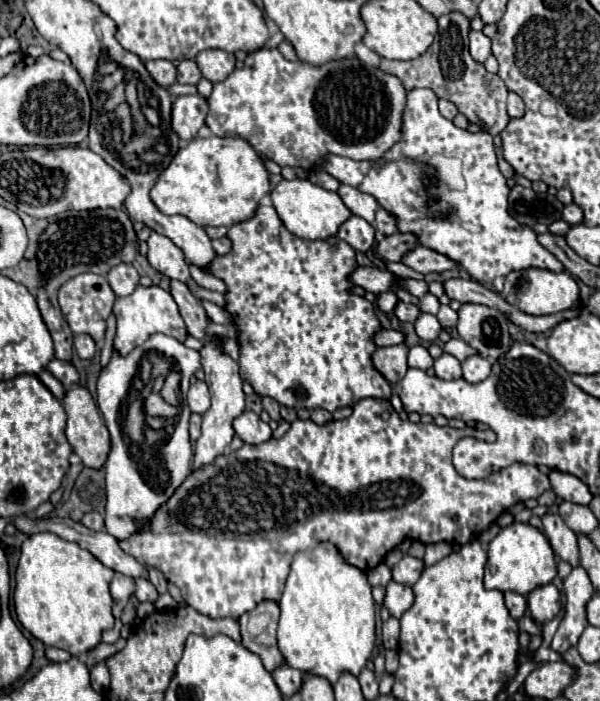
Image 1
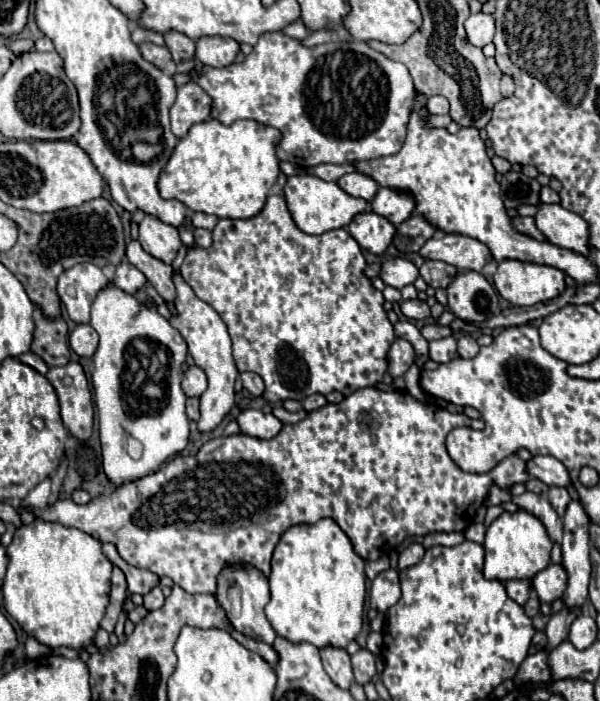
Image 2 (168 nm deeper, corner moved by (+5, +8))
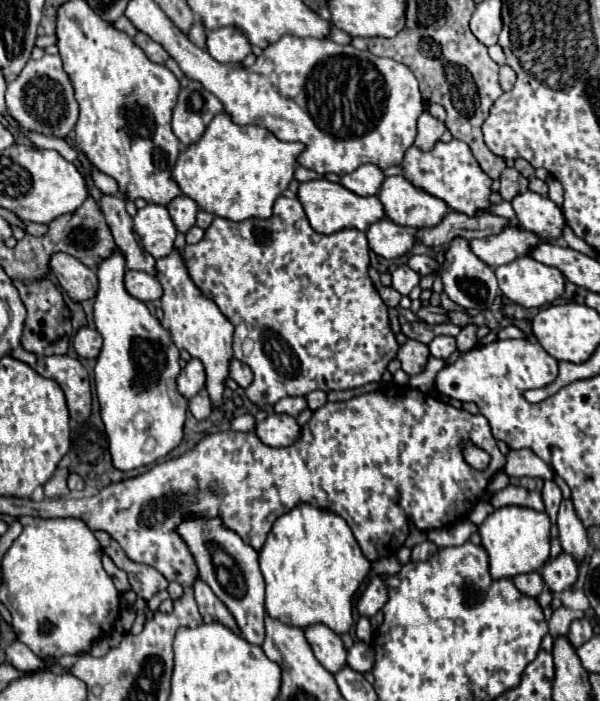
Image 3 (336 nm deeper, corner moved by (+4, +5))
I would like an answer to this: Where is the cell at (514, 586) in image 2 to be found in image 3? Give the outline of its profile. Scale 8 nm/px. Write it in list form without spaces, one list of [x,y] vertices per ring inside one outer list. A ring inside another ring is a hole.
[[[531,572],[531,574],[521,574],[521,576],[515,576],[513,578],[517,590],[521,590],[521,594],[525,596],[531,596],[531,598],[537,598],[541,594],[541,590],[545,588],[543,584],[543,578],[539,572]]]

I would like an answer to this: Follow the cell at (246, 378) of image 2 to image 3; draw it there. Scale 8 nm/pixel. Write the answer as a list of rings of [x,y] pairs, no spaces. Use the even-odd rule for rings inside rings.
[[[233,360],[229,370],[231,370],[231,378],[233,378],[241,388],[247,388],[247,386],[253,382],[253,372],[249,370],[249,366],[241,364],[239,360]]]

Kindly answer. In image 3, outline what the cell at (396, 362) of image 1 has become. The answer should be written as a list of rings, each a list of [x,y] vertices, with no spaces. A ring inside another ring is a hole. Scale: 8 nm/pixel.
[[[407,340],[403,346],[399,346],[399,352],[397,352],[401,370],[409,376],[415,376],[425,368],[427,356],[429,356],[429,348],[417,340]]]

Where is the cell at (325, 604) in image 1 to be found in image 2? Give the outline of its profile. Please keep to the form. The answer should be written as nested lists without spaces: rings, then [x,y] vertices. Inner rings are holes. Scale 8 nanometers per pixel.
[[[320,519],[312,525],[294,525],[286,529],[274,547],[270,565],[270,601],[266,605],[266,617],[280,637],[286,637],[292,643],[306,641],[316,647],[346,647],[352,639],[356,639],[362,629],[362,611],[366,597],[364,559],[354,551],[348,535],[338,527],[334,519]]]

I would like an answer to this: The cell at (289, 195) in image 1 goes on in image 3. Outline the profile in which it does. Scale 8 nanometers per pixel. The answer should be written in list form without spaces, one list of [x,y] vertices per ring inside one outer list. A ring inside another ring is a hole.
[[[311,180],[311,182],[303,182],[299,184],[299,192],[297,192],[303,210],[309,218],[309,224],[315,232],[319,234],[335,234],[343,228],[357,228],[357,230],[367,230],[373,222],[385,218],[385,210],[379,202],[377,196],[357,196],[353,192],[349,192],[347,188],[343,188],[341,184],[333,184],[329,180]]]

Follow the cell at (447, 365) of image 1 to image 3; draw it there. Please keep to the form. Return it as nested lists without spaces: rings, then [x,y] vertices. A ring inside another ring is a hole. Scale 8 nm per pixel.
[[[437,336],[433,338],[433,342],[429,344],[429,352],[435,356],[435,358],[441,358],[441,360],[449,360],[457,348],[455,348],[455,338],[453,336]]]

